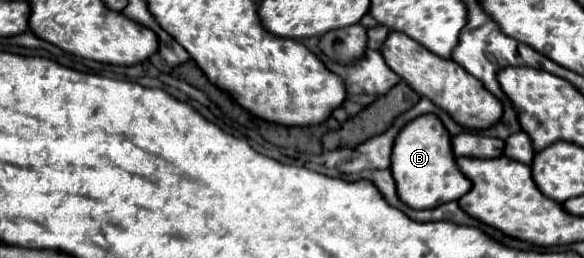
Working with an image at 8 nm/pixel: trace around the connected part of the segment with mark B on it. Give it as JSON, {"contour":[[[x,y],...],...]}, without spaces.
{"contour":[[[421,115],[399,131],[391,153],[391,173],[399,199],[413,209],[433,209],[457,201],[471,189],[471,181],[457,169],[451,153],[451,135],[435,115]]]}

